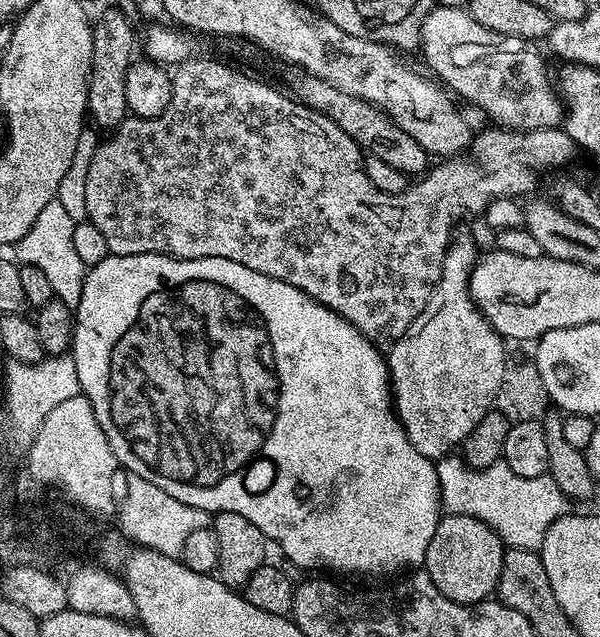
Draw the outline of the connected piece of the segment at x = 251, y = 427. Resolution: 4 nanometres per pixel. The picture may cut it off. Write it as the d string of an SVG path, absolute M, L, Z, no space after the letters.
M113 255L98 261L98 265L87 268L87 275L82 285L82 297L74 308L74 326L72 328L72 346L70 356L77 367L79 390L90 401L94 409L94 417L98 417L98 425L102 425L102 433L106 433L106 441L110 441L110 449L114 449L114 457L121 468L125 467L128 475L137 475L150 485L158 485L158 489L170 493L170 497L178 497L186 505L194 509L202 509L209 513L238 513L252 521L265 535L266 539L280 546L280 551L296 567L313 567L316 573L332 573L341 571L344 575L392 575L399 576L409 569L421 566L426 557L426 549L430 545L430 537L434 537L434 529L440 524L442 508L440 505L440 485L438 473L433 460L422 457L414 445L410 445L410 437L406 437L406 429L400 424L392 401L390 380L388 378L388 361L381 348L360 332L350 321L343 319L338 313L331 311L326 305L314 301L302 289L294 289L294 285L286 285L286 281L278 281L274 277L266 277L262 273L254 273L254 269L246 269L246 265L238 265L238 261L230 261L222 257L206 257L205 259L175 259L173 255Z

